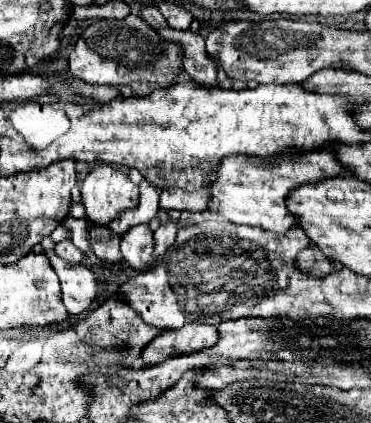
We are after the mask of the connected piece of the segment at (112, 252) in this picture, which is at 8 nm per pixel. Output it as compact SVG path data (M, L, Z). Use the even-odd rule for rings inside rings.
M92 225L90 227L90 243L92 243L92 251L98 259L106 261L106 263L114 263L120 261L120 235L116 235L114 231L110 231L108 227L100 227L100 225Z

